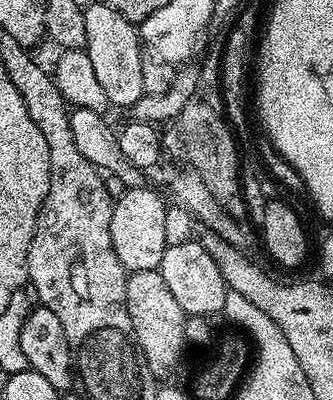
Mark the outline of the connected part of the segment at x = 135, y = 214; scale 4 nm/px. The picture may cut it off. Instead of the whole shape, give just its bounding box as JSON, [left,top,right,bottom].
[110,184,169,270]

